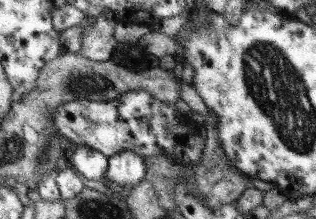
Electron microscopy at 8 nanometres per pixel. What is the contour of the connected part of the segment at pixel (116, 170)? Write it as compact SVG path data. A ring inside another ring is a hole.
M123 150L109 157L107 181L113 181L131 190L143 182L145 176L147 176L147 162L142 154L133 150Z

